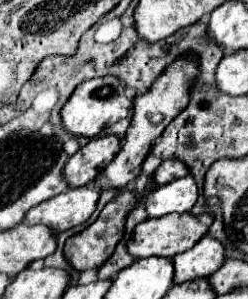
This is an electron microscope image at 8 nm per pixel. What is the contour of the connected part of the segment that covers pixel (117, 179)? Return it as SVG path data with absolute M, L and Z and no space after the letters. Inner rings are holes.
M186 55L186 59L178 59L174 61L164 73L162 77L152 85L152 89L146 95L138 95L134 97L134 119L126 131L124 143L120 153L114 157L112 163L106 165L106 171L102 171L102 175L98 175L92 185L98 187L98 191L108 191L108 189L122 189L126 187L132 179L136 179L142 171L142 161L146 159L146 155L150 153L154 139L158 135L162 135L162 131L166 129L166 125L174 119L174 115L178 115L186 103L188 103L188 91L190 85L194 81L194 77L198 75L198 65L194 63L196 59Z

